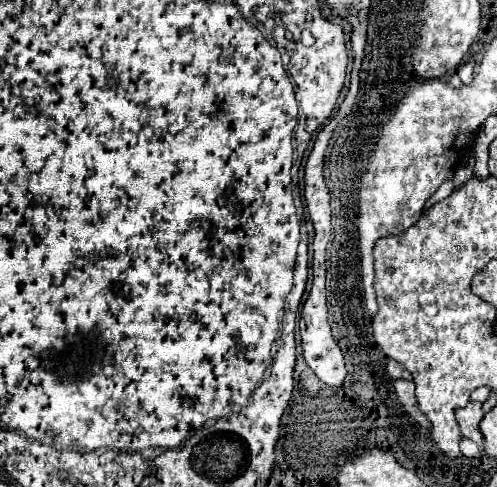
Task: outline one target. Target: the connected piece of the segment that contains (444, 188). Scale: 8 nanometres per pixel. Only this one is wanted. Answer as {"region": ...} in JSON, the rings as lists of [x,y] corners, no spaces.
{"region":[[[450,178],[450,180],[444,181],[440,188],[428,199],[424,208],[424,212],[426,212],[432,205],[442,201],[443,199],[451,195],[452,191],[453,178]]]}

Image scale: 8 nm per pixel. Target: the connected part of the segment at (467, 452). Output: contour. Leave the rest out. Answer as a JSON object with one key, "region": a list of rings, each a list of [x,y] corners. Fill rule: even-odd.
{"region":[[[462,437],[460,439],[459,445],[460,445],[460,451],[464,456],[469,457],[469,458],[481,457],[480,448],[475,442],[472,442],[469,439]]]}

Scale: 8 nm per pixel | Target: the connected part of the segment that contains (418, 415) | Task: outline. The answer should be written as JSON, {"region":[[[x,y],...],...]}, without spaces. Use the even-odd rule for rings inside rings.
{"region":[[[394,380],[394,392],[396,392],[400,404],[404,406],[406,414],[410,414],[420,426],[426,426],[428,428],[428,420],[424,418],[424,414],[416,406],[416,396],[414,396],[412,382],[408,382],[408,380]]]}

